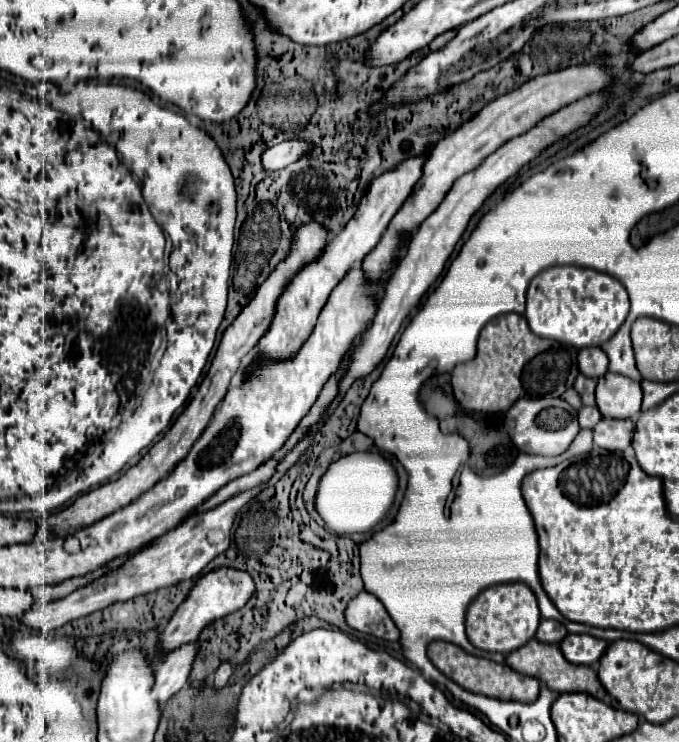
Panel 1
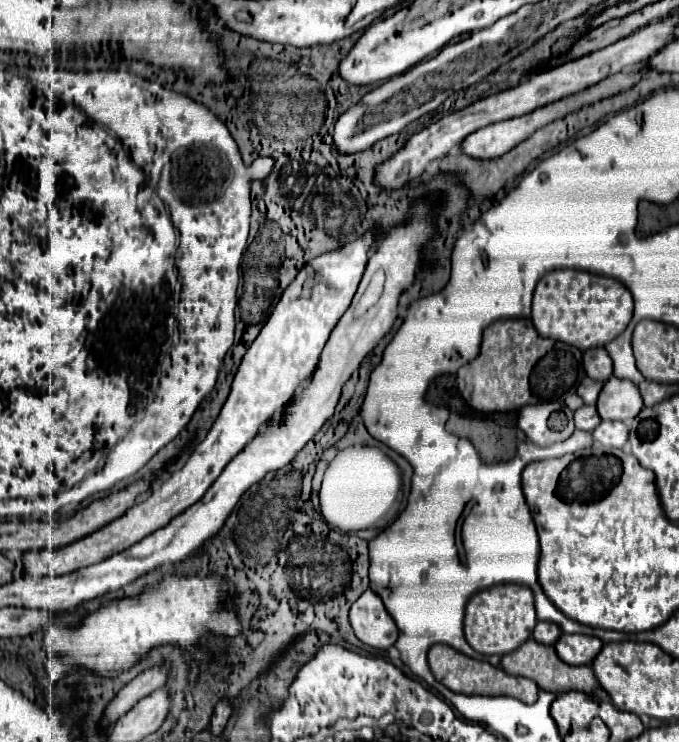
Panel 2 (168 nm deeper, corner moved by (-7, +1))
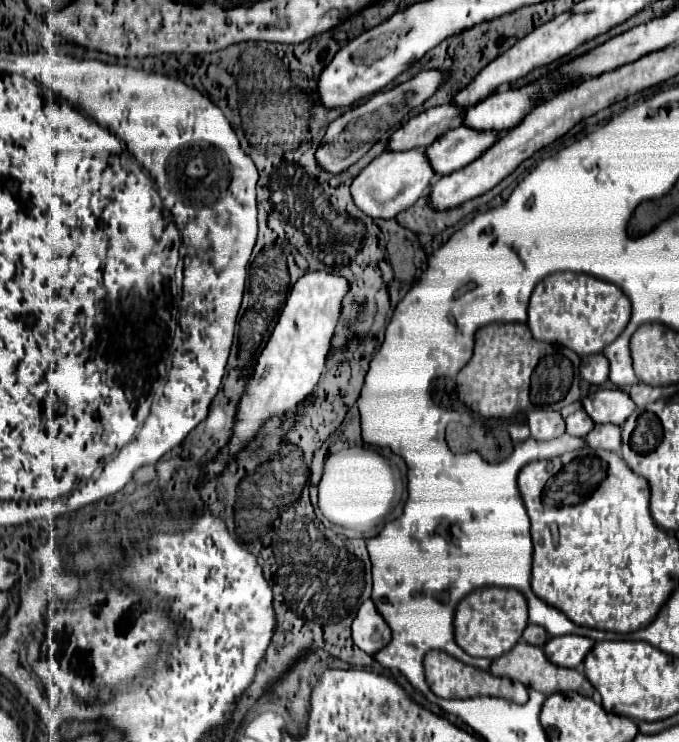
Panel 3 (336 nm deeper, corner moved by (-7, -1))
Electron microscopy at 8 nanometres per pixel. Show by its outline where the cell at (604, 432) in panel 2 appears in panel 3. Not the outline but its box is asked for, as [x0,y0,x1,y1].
[585,424,621,452]

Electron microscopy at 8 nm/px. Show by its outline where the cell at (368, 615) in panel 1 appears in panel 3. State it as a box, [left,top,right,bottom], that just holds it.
[353,600,391,654]

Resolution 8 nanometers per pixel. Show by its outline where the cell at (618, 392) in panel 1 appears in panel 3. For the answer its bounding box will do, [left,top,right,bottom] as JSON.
[581,390,633,426]

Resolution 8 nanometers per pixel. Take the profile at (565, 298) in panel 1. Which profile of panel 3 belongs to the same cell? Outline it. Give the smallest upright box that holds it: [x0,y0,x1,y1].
[527,272,631,356]

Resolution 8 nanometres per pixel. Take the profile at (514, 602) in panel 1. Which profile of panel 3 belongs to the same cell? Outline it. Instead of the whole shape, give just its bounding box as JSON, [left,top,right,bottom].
[453,588,527,660]

